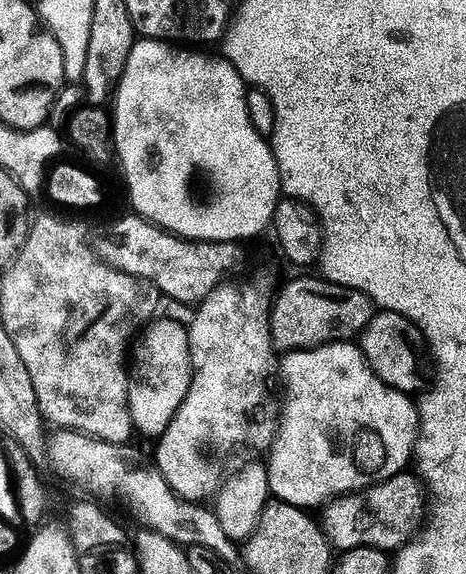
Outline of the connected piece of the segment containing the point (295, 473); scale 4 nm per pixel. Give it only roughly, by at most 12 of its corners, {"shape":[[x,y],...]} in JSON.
{"shape":[[359,345],[282,358],[273,499],[324,508],[409,469],[420,411]]}

